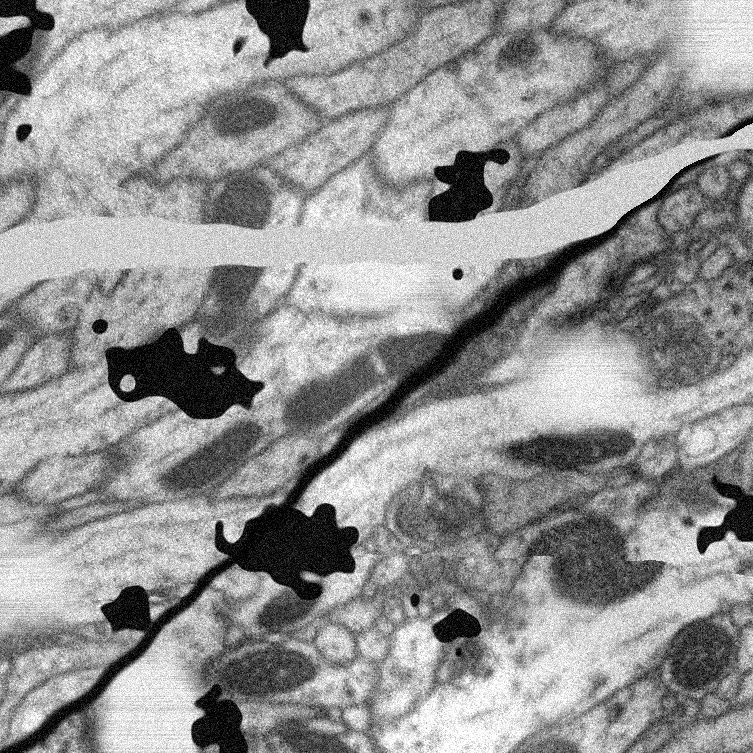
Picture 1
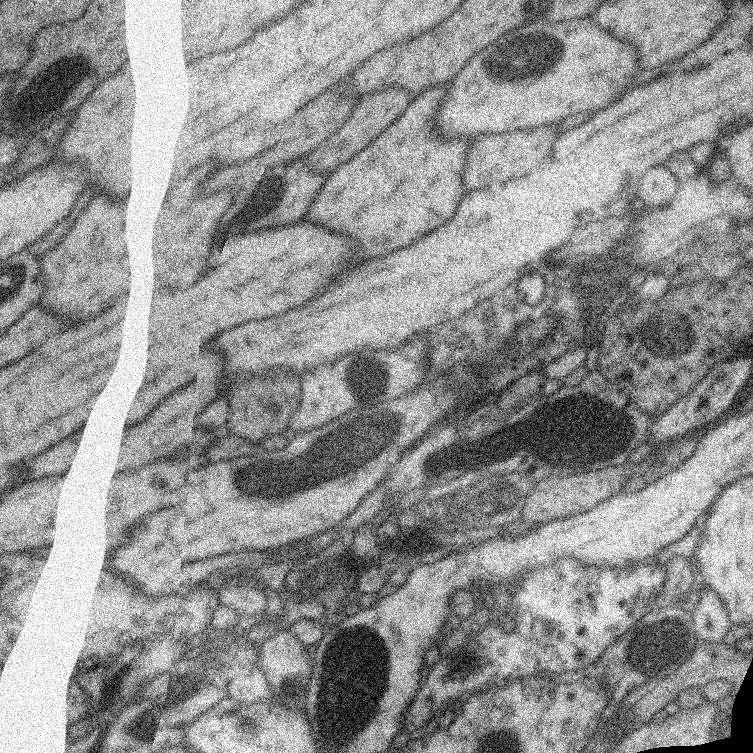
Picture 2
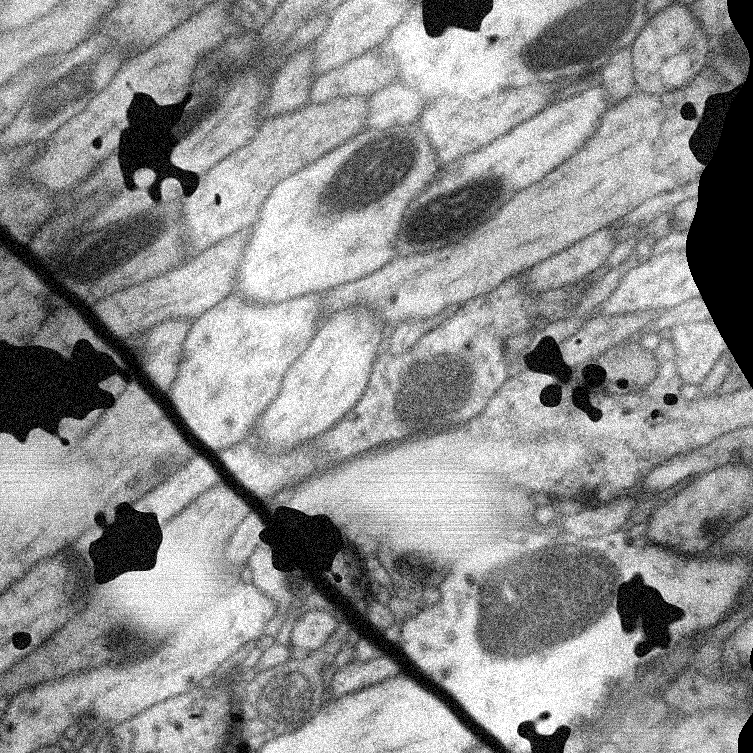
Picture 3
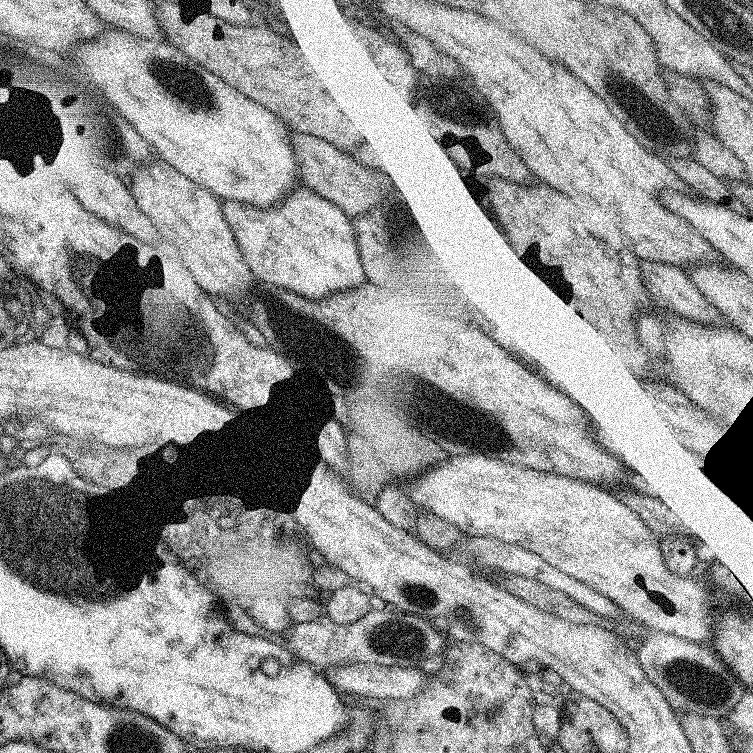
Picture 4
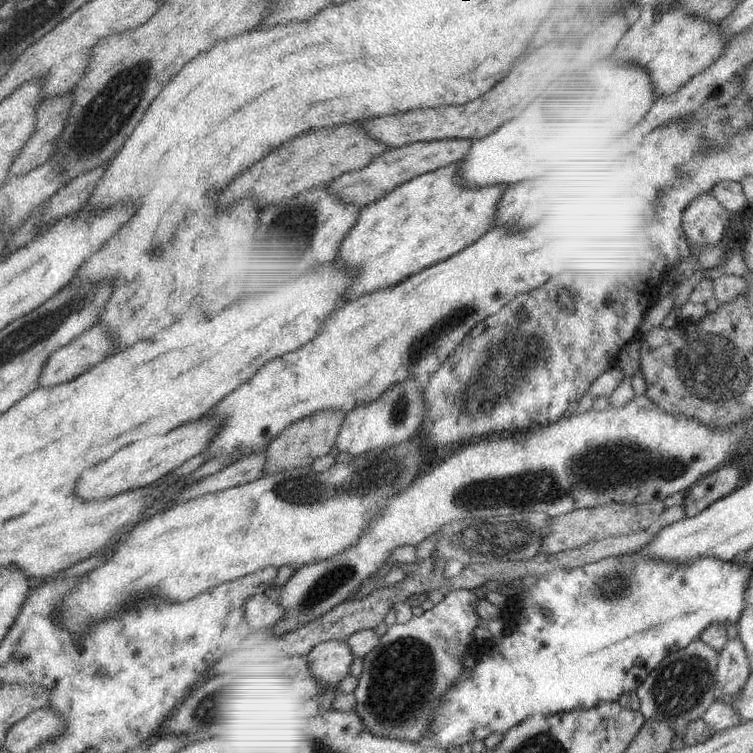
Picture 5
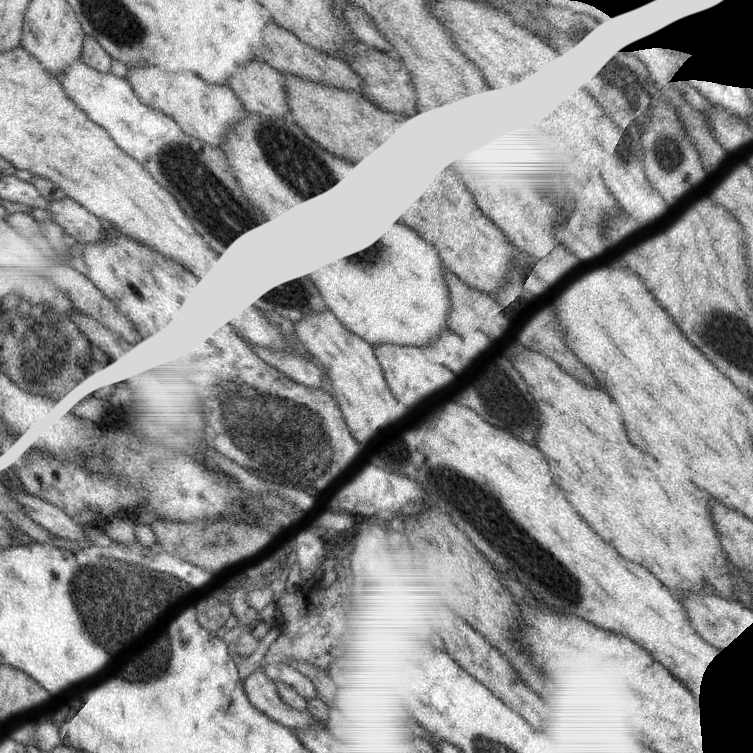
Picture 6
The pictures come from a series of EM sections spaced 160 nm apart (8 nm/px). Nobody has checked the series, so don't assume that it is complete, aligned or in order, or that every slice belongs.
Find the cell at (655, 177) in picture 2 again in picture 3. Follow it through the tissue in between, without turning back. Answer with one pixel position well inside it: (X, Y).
(574, 264)

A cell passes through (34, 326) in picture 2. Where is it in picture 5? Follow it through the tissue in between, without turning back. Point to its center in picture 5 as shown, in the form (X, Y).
(71, 361)

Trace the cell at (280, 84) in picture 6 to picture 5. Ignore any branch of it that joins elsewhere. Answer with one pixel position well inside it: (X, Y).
(601, 42)

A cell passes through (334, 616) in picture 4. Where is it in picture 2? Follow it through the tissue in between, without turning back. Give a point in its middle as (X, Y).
(287, 668)

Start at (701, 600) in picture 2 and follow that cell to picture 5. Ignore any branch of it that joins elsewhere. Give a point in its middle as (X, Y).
(733, 668)

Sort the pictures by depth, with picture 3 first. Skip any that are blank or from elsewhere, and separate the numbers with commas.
3, 6, 4, 1, 5, 2

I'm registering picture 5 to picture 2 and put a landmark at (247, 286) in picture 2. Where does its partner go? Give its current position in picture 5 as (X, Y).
(310, 308)

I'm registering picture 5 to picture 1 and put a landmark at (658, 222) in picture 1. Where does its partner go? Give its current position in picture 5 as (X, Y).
(681, 237)

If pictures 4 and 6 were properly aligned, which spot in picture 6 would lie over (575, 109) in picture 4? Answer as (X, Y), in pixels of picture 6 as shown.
(607, 278)

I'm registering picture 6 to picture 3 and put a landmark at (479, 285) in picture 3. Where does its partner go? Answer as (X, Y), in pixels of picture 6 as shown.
(261, 347)

